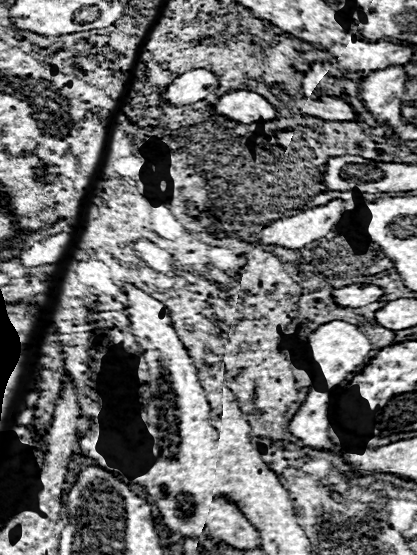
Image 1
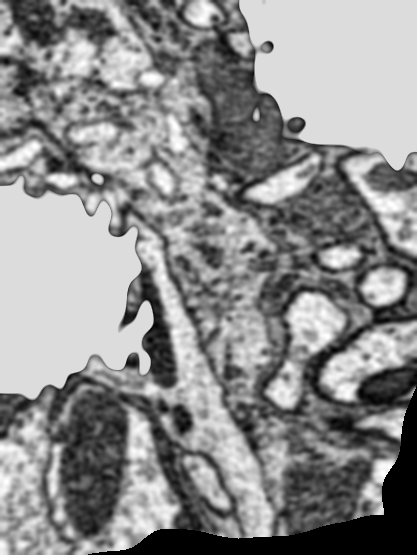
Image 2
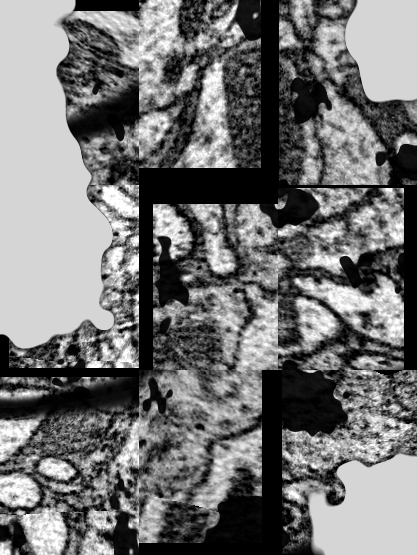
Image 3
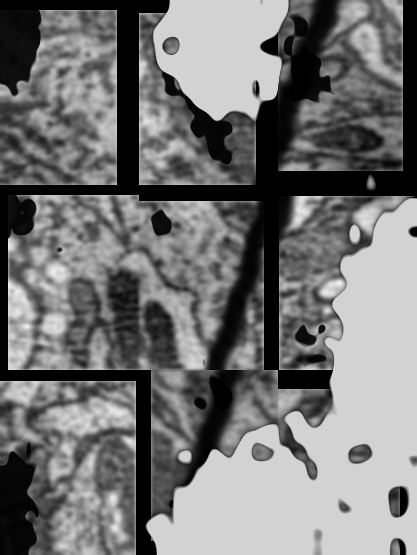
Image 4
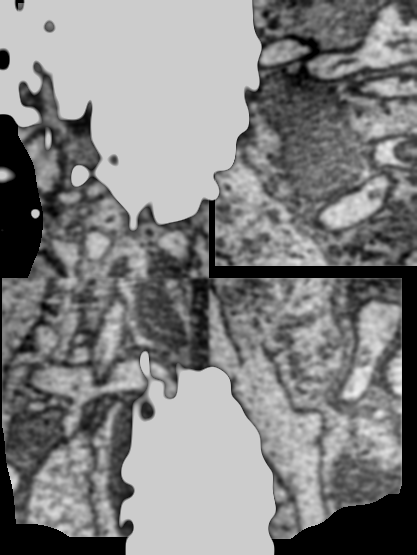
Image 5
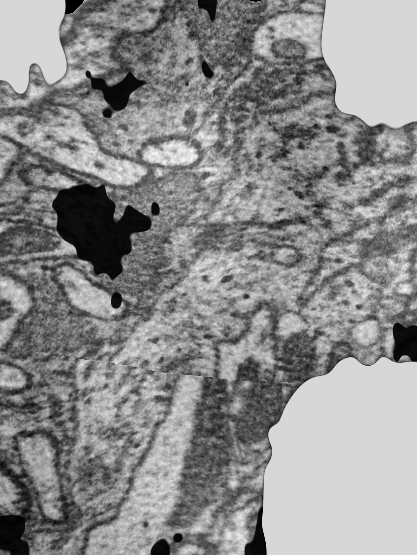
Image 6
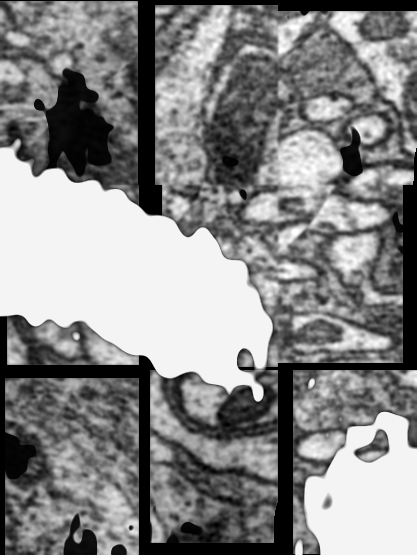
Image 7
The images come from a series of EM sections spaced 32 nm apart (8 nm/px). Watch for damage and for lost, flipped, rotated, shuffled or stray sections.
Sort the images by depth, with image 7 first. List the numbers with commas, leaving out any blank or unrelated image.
7, 1, 2, 3, 5, 6, 4

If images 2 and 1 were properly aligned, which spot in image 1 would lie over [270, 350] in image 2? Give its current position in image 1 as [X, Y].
[298, 388]

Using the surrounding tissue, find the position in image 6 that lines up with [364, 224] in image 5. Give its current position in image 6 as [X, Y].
[88, 317]

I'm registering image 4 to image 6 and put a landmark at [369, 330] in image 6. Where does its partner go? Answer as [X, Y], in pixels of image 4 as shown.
[53, 269]

